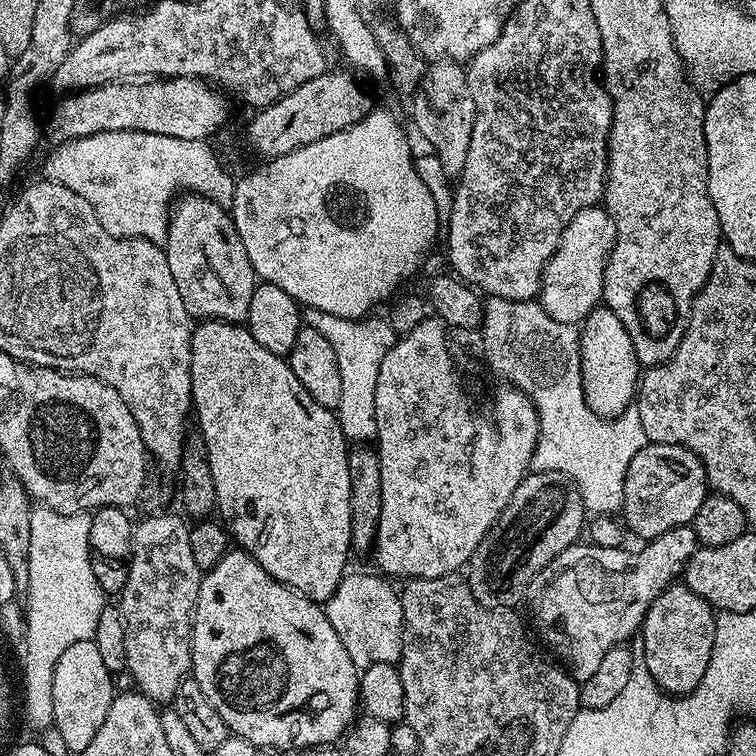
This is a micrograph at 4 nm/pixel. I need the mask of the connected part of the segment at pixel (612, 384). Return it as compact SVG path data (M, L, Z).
M597 306L580 328L580 373L584 397L594 414L611 418L622 414L635 401L640 387L642 366L634 354L634 342L626 334L626 326L618 322L607 306Z

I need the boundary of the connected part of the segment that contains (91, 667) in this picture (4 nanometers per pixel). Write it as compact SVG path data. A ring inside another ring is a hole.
M79 640L74 646L62 650L58 666L54 666L54 714L52 724L60 740L76 754L82 754L94 734L98 734L102 722L112 705L114 695L114 673L106 670L98 646L90 640Z

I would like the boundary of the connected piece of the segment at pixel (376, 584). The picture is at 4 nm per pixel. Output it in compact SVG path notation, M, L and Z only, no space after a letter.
M349 571L340 579L338 590L334 590L334 594L323 605L325 614L330 618L330 626L334 626L334 630L338 634L338 638L342 638L342 646L346 646L346 654L350 654L350 662L354 662L357 669L363 670L378 662L386 662L387 664L396 664L402 654L402 634L404 633L404 611L402 610L402 602L400 601L400 593L394 587L391 588L389 581L383 575L375 574L371 576L368 572L352 572Z

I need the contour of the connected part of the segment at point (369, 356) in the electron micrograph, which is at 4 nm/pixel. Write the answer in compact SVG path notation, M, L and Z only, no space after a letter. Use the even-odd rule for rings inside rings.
M307 309L302 316L303 323L326 339L337 355L339 374L342 375L339 406L336 409L337 420L345 439L355 443L371 441L377 430L376 392L378 370L385 357L386 350L393 347L398 336L387 319L361 317L358 320L338 318L337 315Z

